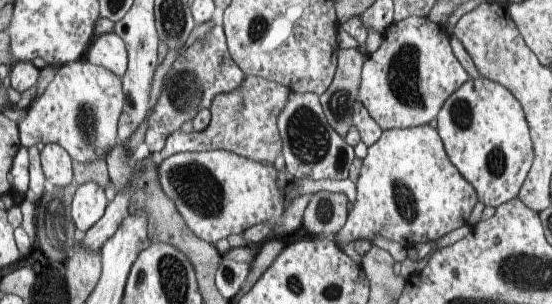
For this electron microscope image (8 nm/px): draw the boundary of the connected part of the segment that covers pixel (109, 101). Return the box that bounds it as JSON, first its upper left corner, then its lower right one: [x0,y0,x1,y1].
[17,58,125,162]

